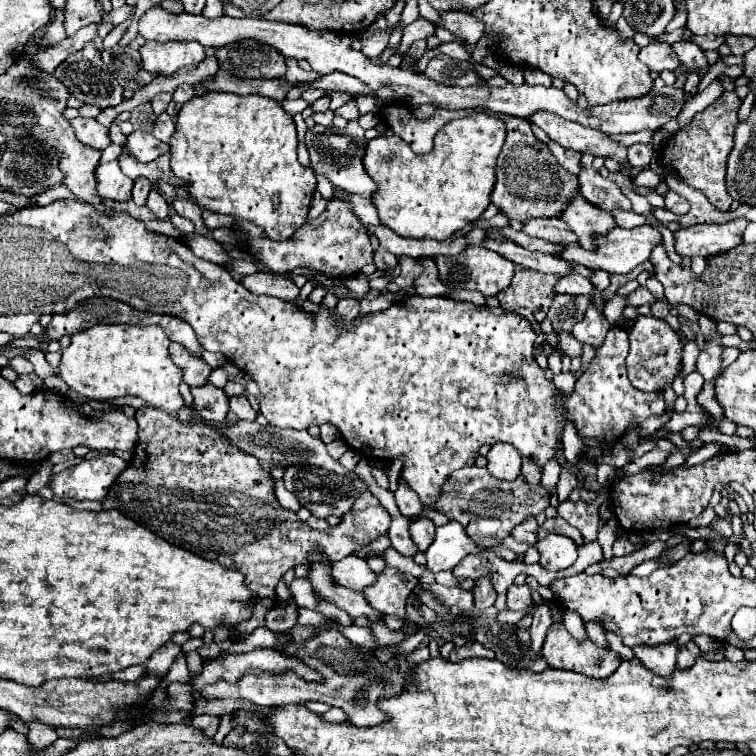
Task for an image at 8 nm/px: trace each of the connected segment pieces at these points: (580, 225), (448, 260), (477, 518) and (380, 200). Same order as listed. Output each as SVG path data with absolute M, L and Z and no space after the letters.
M579 192L567 202L567 208L559 216L579 236L583 248L593 248L591 234L603 234L615 226L611 212L605 212L589 204Z
M467 246L461 256L437 256L435 258L439 278L453 290L479 290L483 296L495 296L499 290L511 284L515 264L501 254L487 250L485 246Z
M471 466L457 470L449 478L449 484L445 484L443 488L441 500L433 508L447 514L449 520L457 520L459 524L463 524L469 538L475 544L481 544L479 548L491 548L501 544L517 524L525 522L529 516L537 516L547 506L549 492L543 486L531 488L523 482L521 476L513 482L503 482L491 476L487 468Z
M483 112L451 120L435 134L435 146L427 154L415 154L399 136L377 136L367 142L363 166L377 184L373 204L379 210L379 220L403 238L435 238L449 240L455 232L467 228L489 206L489 194L495 186L495 160L505 142L505 124L499 118Z

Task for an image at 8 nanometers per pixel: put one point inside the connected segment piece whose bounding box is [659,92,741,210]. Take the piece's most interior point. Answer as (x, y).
(700, 151)

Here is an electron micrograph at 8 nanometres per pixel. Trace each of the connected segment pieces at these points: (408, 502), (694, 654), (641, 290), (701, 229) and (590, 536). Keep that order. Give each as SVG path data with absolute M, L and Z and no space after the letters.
M399 476L397 482L397 490L395 490L395 500L399 506L399 512L407 518L411 516L419 516L423 512L423 504L419 500L419 496L409 488L407 482L403 482L403 476Z
M689 642L687 646L683 646L677 654L677 668L679 670L687 670L695 664L695 660L701 656L701 650L695 646L695 642Z
M639 287L635 291L627 295L626 299L627 305L635 307L641 306L646 303L652 304L657 301L646 287Z
M739 218L725 224L693 224L675 232L675 252L679 256L717 256L741 244L747 220Z
M601 494L595 502L569 502L565 500L563 504L559 504L557 512L561 518L565 518L571 526L579 528L581 534L585 536L585 542L593 542L597 540L597 526L601 522L599 518L599 506L605 502L605 494Z

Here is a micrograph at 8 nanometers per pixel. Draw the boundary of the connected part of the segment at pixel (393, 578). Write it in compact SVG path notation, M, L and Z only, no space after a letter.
M385 568L385 572L379 574L377 584L373 588L365 588L363 594L377 612L405 618L405 600L415 586L415 576L401 574L395 568Z

